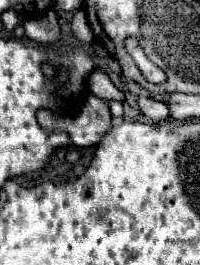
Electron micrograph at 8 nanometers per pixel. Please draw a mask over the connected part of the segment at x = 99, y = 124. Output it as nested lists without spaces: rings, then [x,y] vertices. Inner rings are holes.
[[[87,95],[87,101],[77,117],[55,117],[53,113],[41,109],[37,119],[39,119],[39,125],[43,125],[43,129],[67,131],[73,145],[77,147],[99,145],[99,141],[103,139],[103,133],[111,129],[109,105],[95,95]]]

